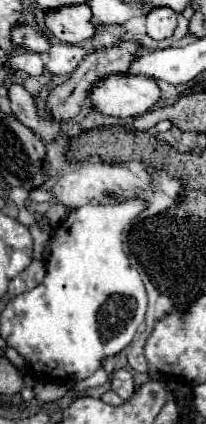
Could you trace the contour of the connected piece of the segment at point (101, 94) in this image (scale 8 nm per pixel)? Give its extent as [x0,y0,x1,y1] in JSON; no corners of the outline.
[91,75,161,117]

